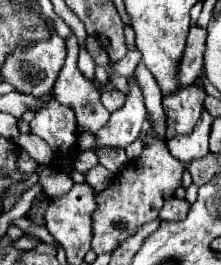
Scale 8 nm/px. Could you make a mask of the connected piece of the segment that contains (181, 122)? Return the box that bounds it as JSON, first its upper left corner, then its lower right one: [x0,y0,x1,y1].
[162,85,204,139]

